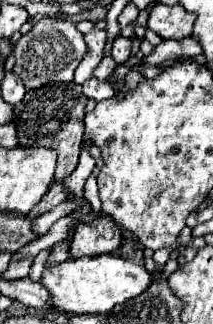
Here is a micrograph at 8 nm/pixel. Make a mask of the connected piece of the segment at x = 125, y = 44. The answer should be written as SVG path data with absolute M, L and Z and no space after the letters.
M118 36L112 46L112 58L116 60L116 64L124 64L130 58L130 52L132 52L132 40Z

